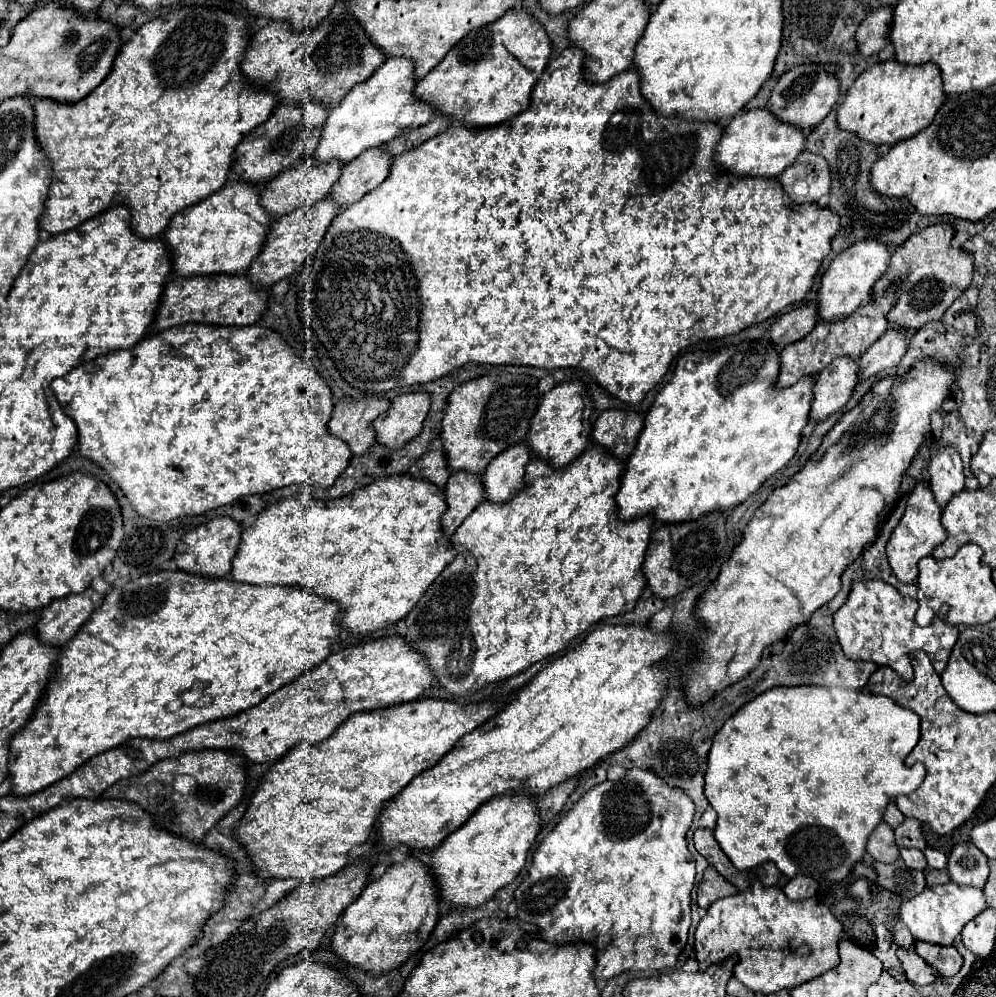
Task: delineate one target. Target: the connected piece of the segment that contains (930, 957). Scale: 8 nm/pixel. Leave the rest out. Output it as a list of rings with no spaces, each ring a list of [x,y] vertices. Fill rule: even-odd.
[[[915,942],[915,952],[945,978],[955,976],[963,964],[963,958],[955,946],[937,946],[929,942]]]

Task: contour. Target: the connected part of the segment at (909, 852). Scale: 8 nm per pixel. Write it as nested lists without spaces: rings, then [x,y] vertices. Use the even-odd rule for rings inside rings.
[[[901,848],[901,858],[903,862],[909,866],[909,868],[915,868],[915,870],[923,870],[927,866],[927,860],[923,856],[921,850],[913,850],[913,848]]]

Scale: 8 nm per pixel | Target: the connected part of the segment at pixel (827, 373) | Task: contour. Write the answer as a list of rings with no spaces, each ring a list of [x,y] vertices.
[[[851,356],[835,358],[815,378],[815,398],[811,404],[811,418],[825,420],[829,414],[841,410],[857,386],[859,366]]]

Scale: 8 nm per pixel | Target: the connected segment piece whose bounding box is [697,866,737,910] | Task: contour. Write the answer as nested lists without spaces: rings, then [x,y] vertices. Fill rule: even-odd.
[[[709,866],[703,874],[703,880],[697,888],[697,904],[699,908],[709,908],[715,900],[725,898],[725,896],[733,896],[737,894],[737,888],[733,884],[729,884],[717,870],[713,870],[713,866]]]

